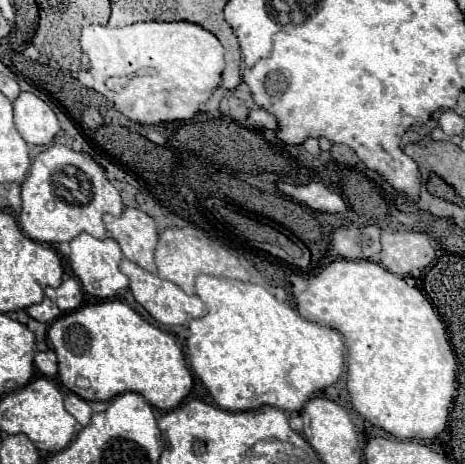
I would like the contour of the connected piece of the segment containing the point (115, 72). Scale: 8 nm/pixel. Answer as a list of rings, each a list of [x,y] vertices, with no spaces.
[[[134,22],[124,28],[86,26],[80,38],[90,58],[94,90],[104,94],[130,120],[158,124],[192,118],[200,104],[220,86],[224,48],[220,40],[194,22]]]

